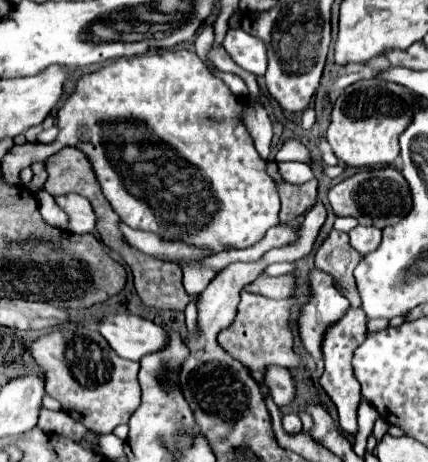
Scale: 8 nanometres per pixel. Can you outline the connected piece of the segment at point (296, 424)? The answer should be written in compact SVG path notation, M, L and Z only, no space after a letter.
M285 414L283 418L283 428L291 434L297 434L303 430L303 424L301 424L301 418L297 414Z

